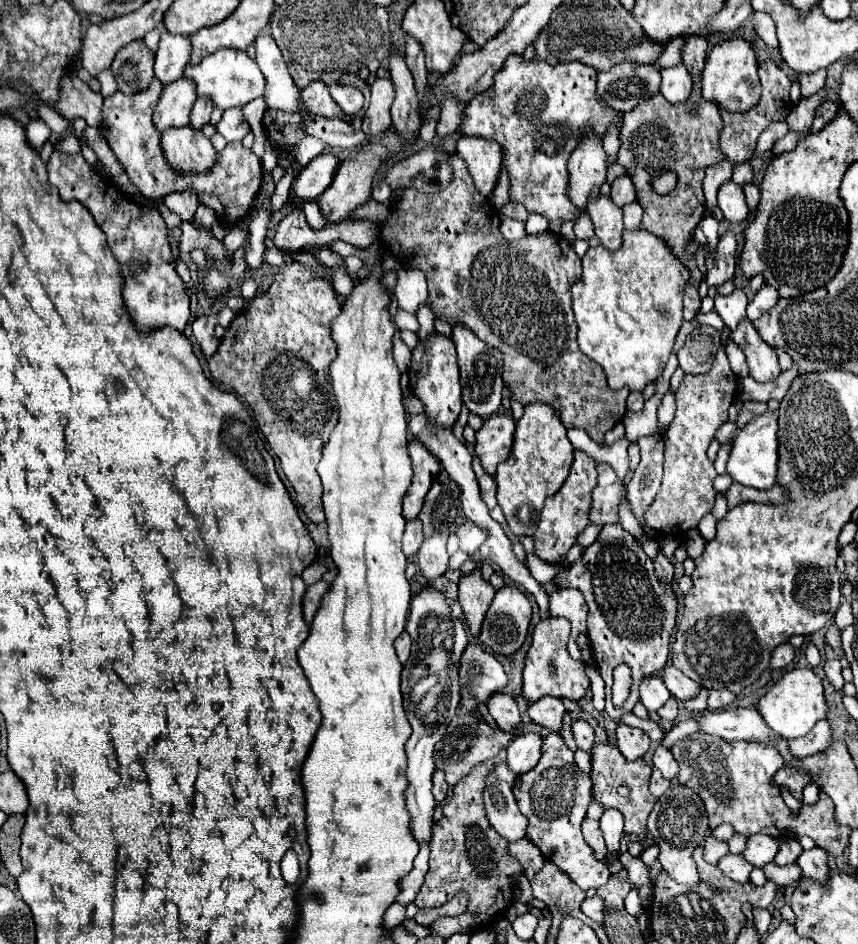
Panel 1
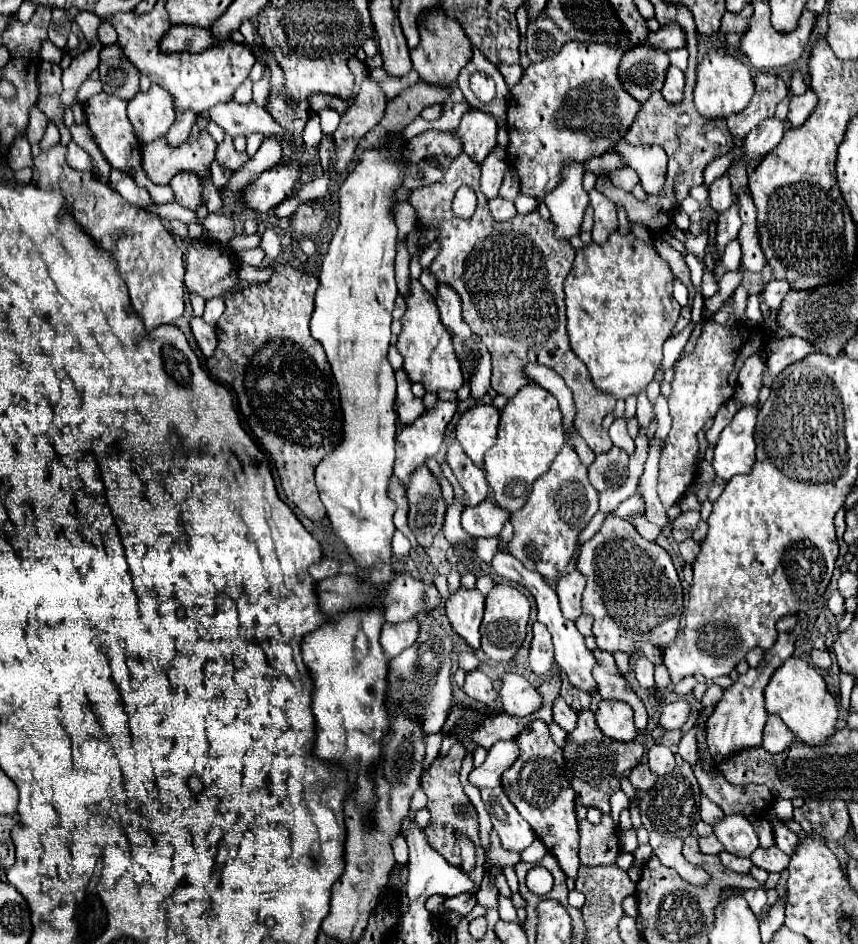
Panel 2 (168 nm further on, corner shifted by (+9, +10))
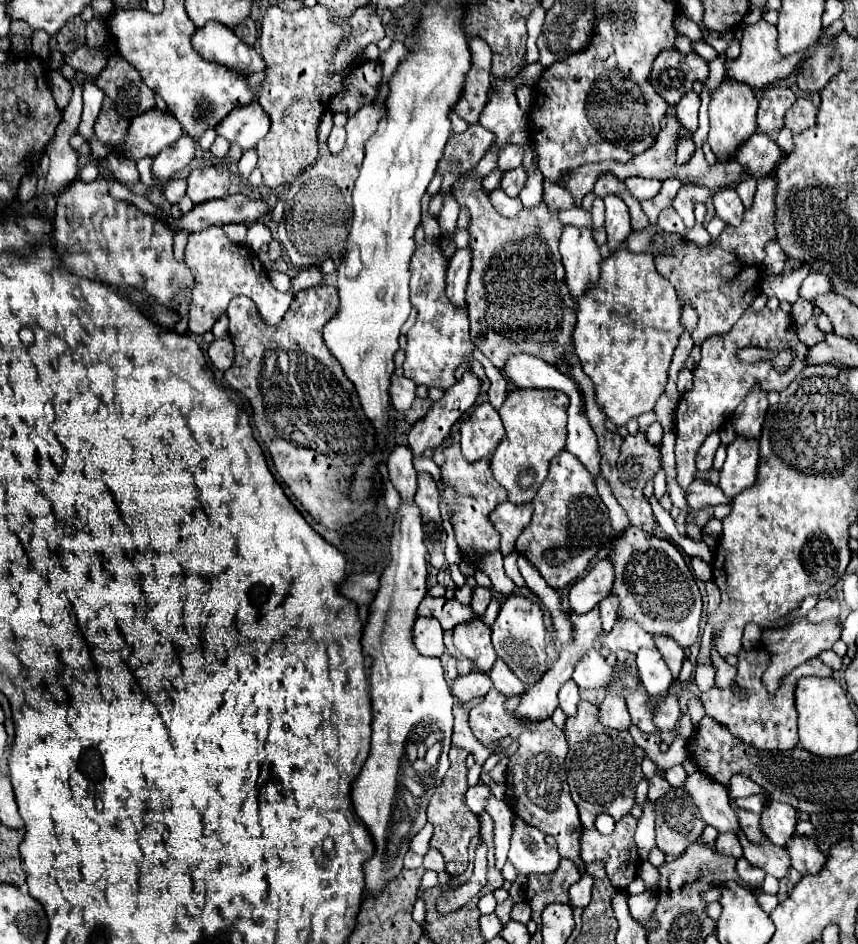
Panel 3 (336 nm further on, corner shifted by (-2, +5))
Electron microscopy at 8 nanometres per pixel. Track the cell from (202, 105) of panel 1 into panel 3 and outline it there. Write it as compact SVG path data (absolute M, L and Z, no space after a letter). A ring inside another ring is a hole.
M182 135L176 143L172 143L172 147L166 147L160 155L154 157L152 163L154 177L164 181L178 175L184 167L190 165L190 161L194 159L194 151L196 151L196 141L192 141L190 135Z

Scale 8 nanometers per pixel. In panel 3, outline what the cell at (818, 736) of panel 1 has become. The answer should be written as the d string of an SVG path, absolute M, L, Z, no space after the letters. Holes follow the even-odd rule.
M742 649L738 653L738 675L736 683L740 687L738 693L732 693L730 689L710 689L702 693L702 705L708 717L716 719L724 727L732 731L732 735L744 739L746 743L752 743L758 749L768 749L768 751L784 751L784 749L794 749L798 745L798 733L796 733L796 709L794 709L794 687L796 681L804 675L818 675L818 677L830 677L832 669L824 665L818 657L802 663L798 669L794 669L782 683L776 695L768 695L764 685L760 683L760 677L764 673L764 667L768 667L768 653L762 649L758 651L746 651Z

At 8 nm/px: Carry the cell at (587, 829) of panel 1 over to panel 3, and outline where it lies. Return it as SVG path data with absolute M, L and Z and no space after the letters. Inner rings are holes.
M624 815L624 819L616 821L616 829L610 835L602 835L598 829L584 829L582 833L582 861L586 865L592 861L602 861L610 881L622 889L634 881L640 865L634 829L636 819L632 815Z

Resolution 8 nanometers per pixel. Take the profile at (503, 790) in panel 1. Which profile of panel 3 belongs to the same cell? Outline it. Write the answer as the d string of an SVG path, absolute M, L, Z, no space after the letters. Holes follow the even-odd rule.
M518 815L512 817L512 843L508 859L520 875L554 873L560 863L560 855L546 843L546 835L538 827L524 823Z

